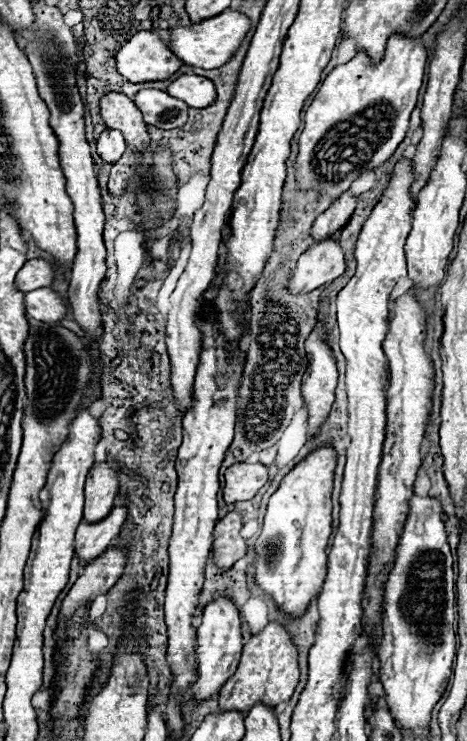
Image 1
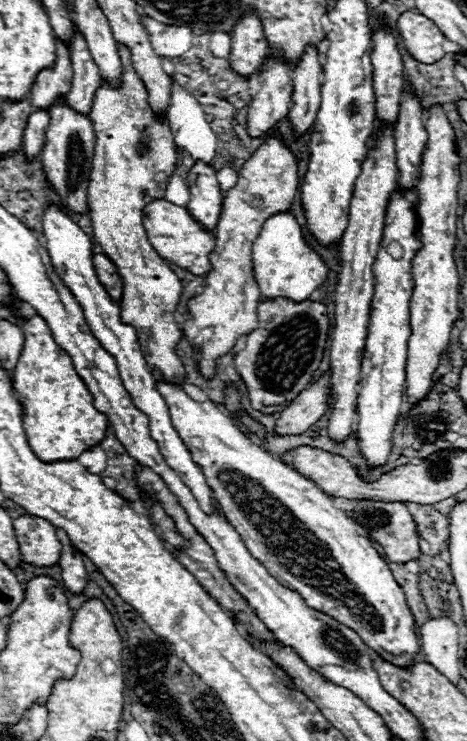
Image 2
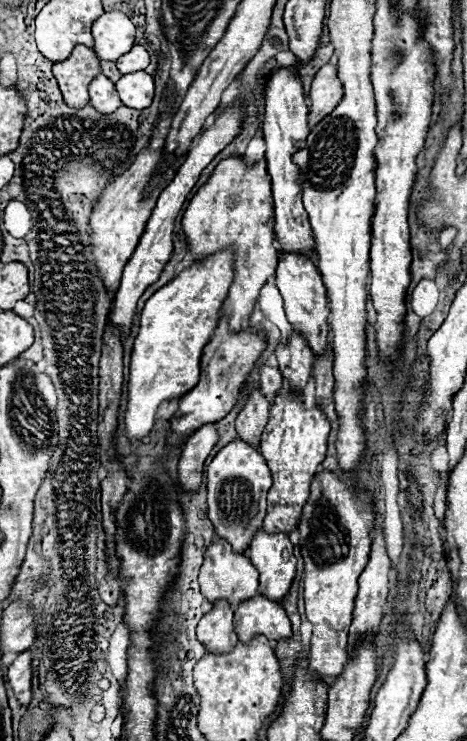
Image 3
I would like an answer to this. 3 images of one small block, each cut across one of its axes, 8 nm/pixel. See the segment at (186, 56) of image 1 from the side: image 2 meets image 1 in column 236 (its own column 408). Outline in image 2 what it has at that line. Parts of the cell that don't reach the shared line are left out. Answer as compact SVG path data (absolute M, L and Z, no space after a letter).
M404 12L398 18L398 32L404 38L410 54L424 64L432 64L446 54L442 48L446 40L444 34L430 18L420 12Z

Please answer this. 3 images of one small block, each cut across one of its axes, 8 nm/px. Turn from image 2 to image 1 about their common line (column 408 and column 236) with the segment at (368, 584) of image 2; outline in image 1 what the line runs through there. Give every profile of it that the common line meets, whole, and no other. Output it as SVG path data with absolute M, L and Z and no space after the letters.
M222 596L214 602L210 602L204 608L204 616L202 616L202 624L198 628L198 644L196 644L196 682L190 686L192 690L192 698L198 702L204 702L212 696L216 696L222 688L222 684L226 684L226 680L236 672L236 664L240 660L240 652L242 652L242 630L240 630L242 622L240 622L240 614L236 610L236 606L232 604L230 598Z

